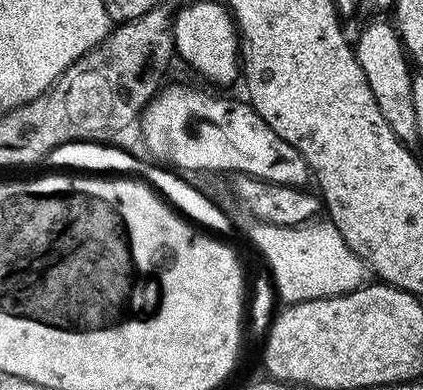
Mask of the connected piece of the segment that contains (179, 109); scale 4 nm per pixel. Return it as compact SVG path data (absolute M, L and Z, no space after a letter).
M183 84L166 88L156 92L141 113L143 144L156 161L184 173L231 172L293 188L306 185L306 180L308 183L305 158L285 138L273 134L250 104L242 99L222 100Z

